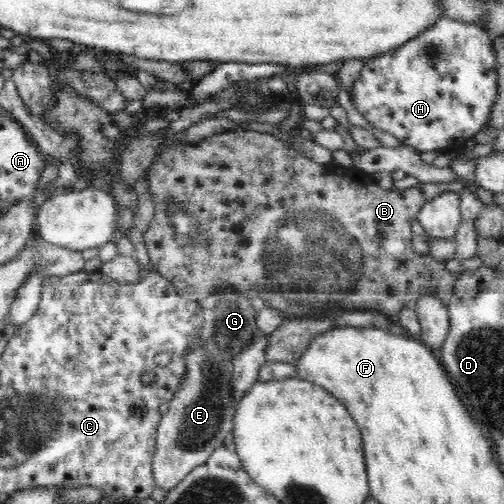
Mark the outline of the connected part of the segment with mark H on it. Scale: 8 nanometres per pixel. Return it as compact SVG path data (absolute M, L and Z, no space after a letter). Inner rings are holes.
M444 15L444 18L440 18L438 22L432 24L432 26L430 26L426 32L422 32L420 36L408 40L406 44L398 46L398 48L392 50L392 52L384 52L384 54L376 56L376 58L370 58L368 62L365 62L364 68L360 71L360 76L358 76L358 78L354 80L354 84L352 84L352 90L350 90L351 102L354 108L356 108L374 128L392 134L392 136L398 138L400 144L404 146L408 145L420 154L422 153L426 156L431 151L439 152L445 148L461 149L462 147L470 145L472 136L480 132L489 119L489 110L492 109L498 96L497 64L494 41L490 40L486 30L481 29L480 26L475 26L475 24L459 22L458 20L447 18L446 15Z

